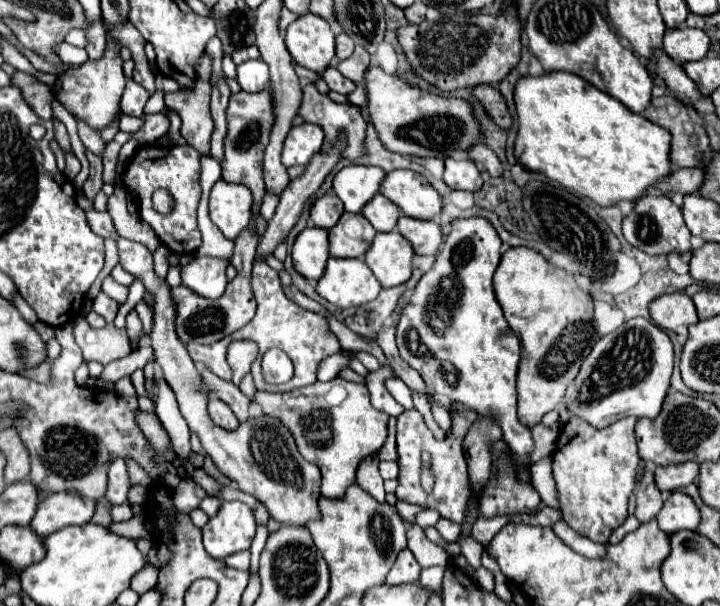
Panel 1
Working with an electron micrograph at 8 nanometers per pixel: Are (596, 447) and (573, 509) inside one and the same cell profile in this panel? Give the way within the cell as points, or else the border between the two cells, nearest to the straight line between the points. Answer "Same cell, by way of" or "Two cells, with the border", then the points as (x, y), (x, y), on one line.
Same cell, by way of (579, 471)

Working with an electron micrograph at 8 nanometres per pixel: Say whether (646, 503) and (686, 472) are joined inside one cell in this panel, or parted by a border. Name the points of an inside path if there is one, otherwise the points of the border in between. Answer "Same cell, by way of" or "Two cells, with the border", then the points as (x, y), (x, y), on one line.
Two cells, with the border (654, 473), (655, 483), (657, 484), (657, 487), (665, 494)

